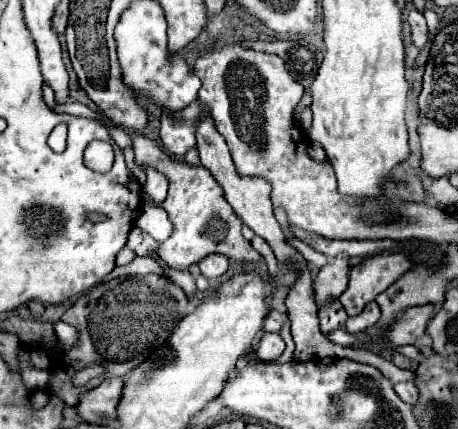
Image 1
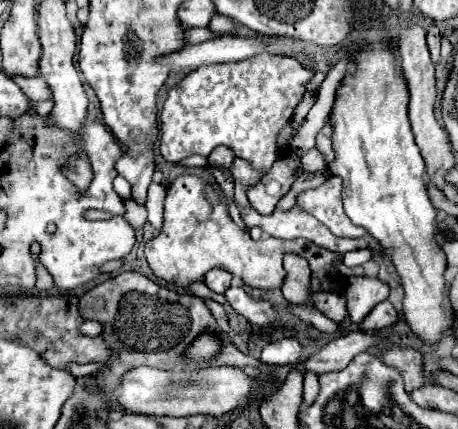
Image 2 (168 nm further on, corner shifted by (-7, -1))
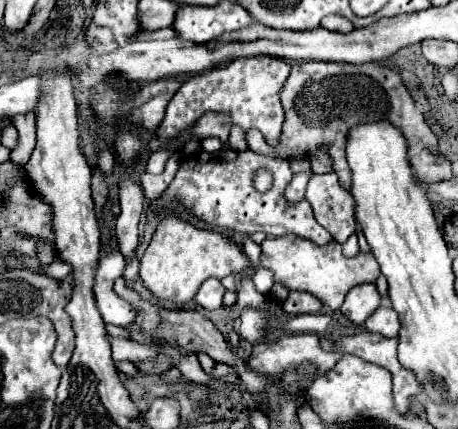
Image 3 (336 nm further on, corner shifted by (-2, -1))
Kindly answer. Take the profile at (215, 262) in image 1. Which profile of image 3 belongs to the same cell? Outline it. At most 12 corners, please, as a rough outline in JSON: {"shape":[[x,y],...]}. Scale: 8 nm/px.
{"shape":[[207,279],[195,295],[199,307],[215,311],[223,305],[225,287]]}

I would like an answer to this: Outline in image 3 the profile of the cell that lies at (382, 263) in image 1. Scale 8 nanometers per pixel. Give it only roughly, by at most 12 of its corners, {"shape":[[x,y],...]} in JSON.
{"shape":[[375,285],[353,287],[341,313],[363,325],[381,305]]}

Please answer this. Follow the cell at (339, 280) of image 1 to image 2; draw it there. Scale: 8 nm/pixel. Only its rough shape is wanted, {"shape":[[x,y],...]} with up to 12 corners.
{"shape":[[370,249],[344,253],[346,267],[358,267],[372,259]]}

